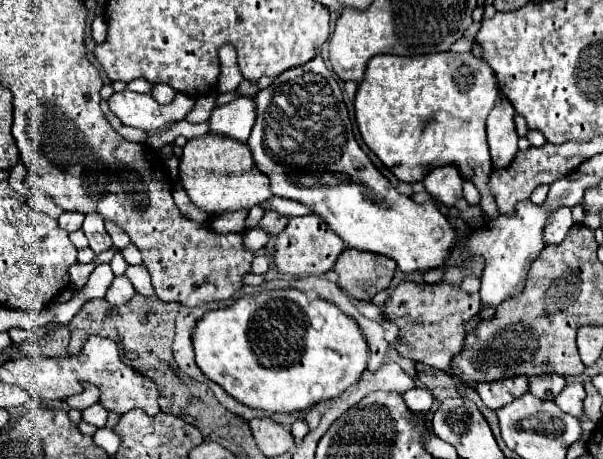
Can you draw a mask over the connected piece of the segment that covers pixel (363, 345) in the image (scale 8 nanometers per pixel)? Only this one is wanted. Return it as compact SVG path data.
M295 288L245 296L227 308L207 312L193 332L193 348L197 366L229 396L235 396L235 400L249 408L279 414L309 410L319 402L339 398L361 378L369 356L367 340L355 320L343 314L335 304Z

